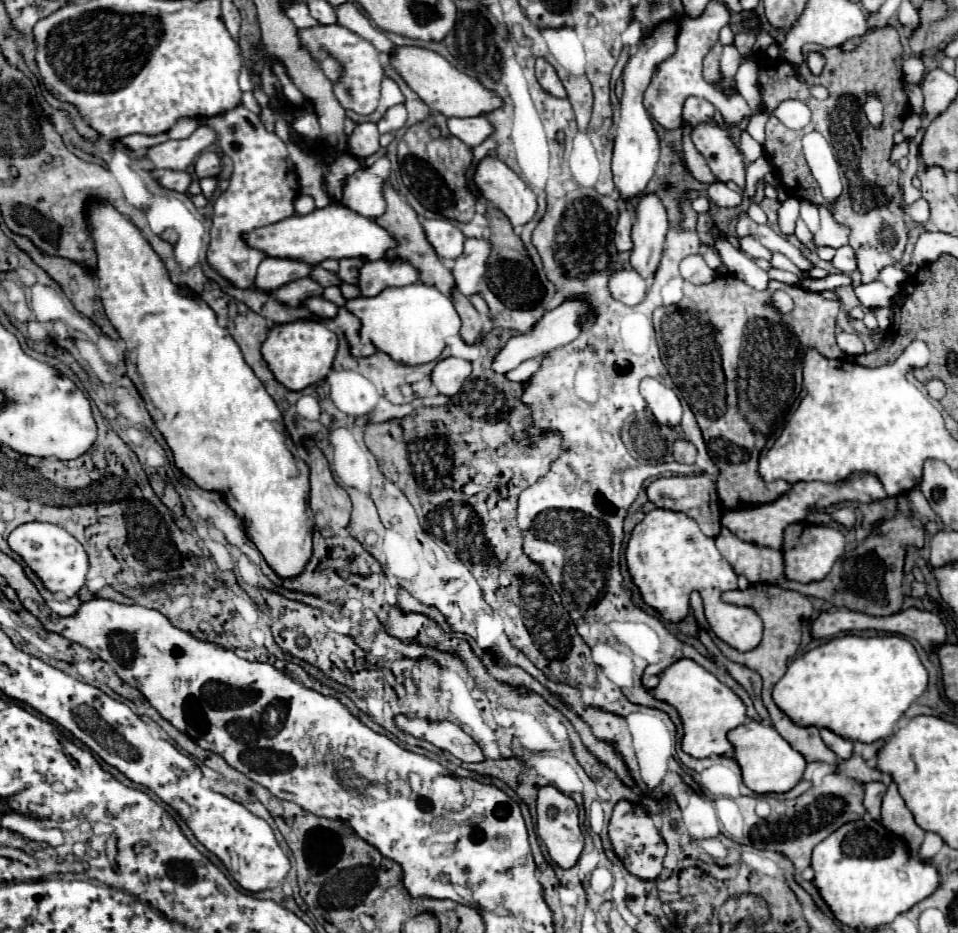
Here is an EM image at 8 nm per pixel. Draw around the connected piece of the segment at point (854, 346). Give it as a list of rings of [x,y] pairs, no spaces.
[[[839,332],[837,334],[837,346],[847,354],[847,356],[859,356],[863,354],[863,342],[857,334],[847,334],[847,332]]]

